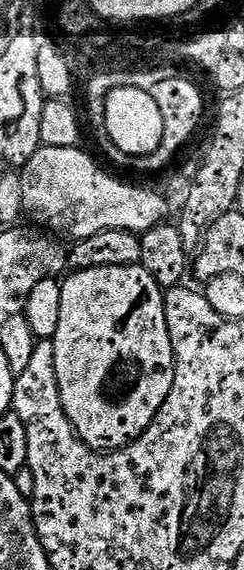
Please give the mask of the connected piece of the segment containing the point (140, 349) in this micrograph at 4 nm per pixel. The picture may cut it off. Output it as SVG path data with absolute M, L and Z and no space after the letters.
M123 265L122 267L100 267L98 269L82 269L63 278L60 290L62 291L62 315L58 317L58 331L50 339L54 347L54 367L58 379L58 391L62 399L62 407L66 411L66 419L70 419L72 430L79 437L80 442L89 445L97 453L111 455L128 448L132 442L138 440L156 421L160 408L168 401L176 378L176 356L172 350L172 336L166 327L166 307L164 306L165 290L146 271L143 265Z

